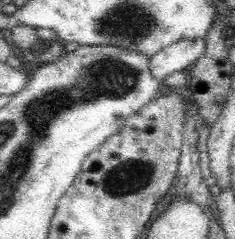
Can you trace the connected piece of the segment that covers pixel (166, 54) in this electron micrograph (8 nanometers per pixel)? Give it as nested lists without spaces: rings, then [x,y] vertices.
[[[206,40],[180,41],[170,47],[164,47],[156,55],[147,59],[149,74],[159,85],[177,71],[188,71],[202,55],[206,53]]]

